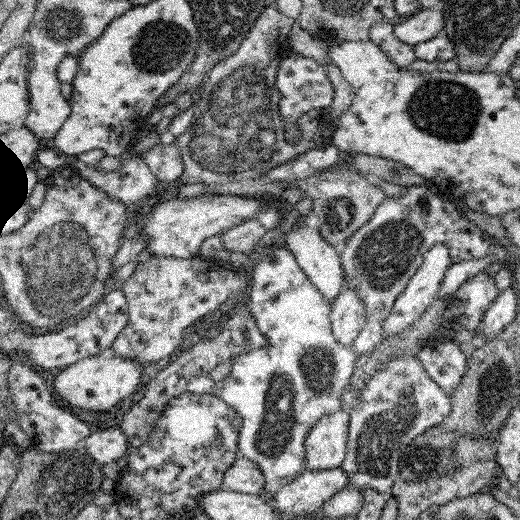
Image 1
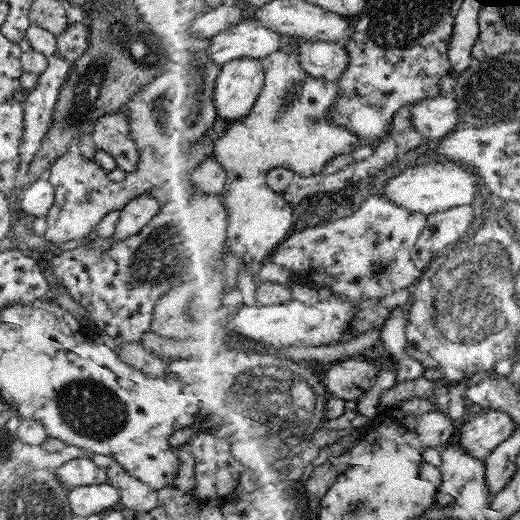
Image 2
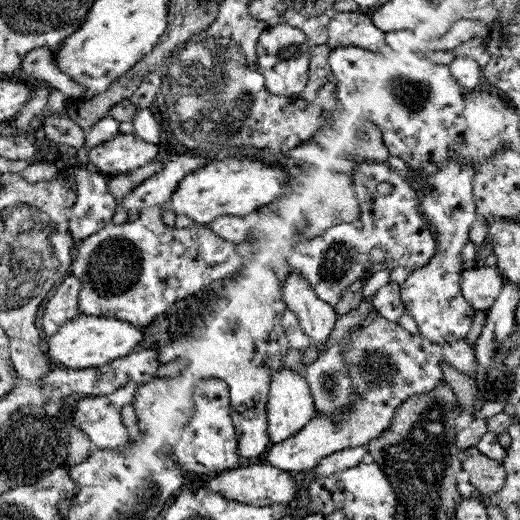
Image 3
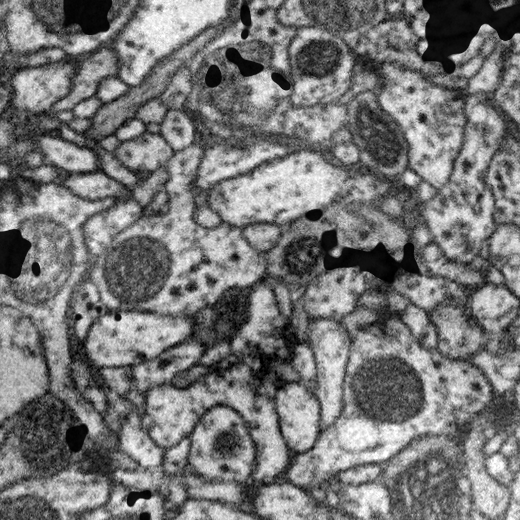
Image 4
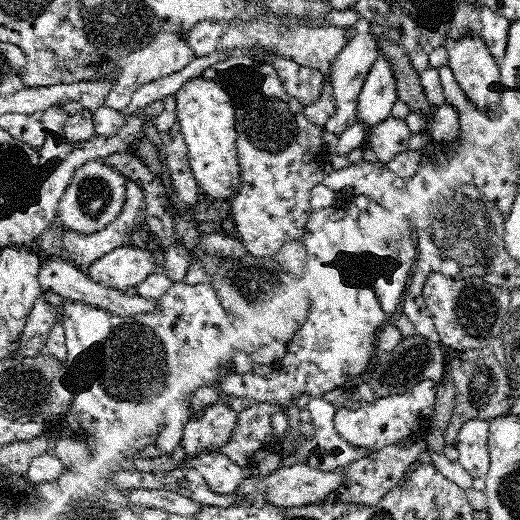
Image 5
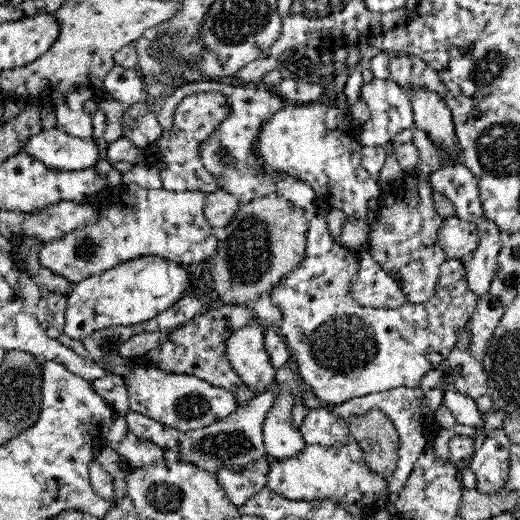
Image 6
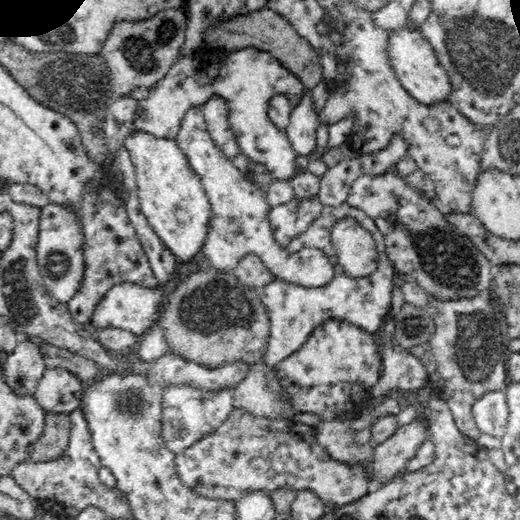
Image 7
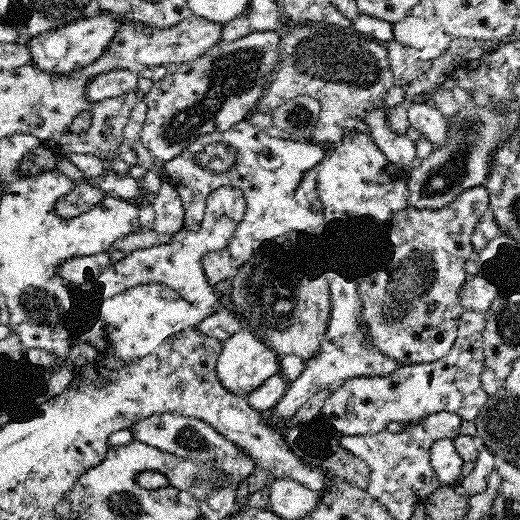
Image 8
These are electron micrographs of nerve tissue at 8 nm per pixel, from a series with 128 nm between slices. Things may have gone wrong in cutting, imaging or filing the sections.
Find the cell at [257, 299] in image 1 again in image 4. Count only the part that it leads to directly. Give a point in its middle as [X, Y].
[248, 380]

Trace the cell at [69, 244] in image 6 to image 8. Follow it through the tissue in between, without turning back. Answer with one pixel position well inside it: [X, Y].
[177, 265]

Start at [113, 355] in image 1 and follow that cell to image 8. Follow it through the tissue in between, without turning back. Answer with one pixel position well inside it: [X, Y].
[142, 321]

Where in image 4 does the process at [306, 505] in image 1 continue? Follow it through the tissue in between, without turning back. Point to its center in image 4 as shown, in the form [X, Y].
[394, 390]

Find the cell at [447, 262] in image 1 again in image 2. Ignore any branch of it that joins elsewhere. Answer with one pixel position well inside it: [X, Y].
[134, 215]

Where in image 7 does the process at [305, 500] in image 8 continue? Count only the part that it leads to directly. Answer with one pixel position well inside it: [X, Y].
[23, 369]

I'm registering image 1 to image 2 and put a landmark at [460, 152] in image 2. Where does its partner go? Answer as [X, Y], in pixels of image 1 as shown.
[97, 409]

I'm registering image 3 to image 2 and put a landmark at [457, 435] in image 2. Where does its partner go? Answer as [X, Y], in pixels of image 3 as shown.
[15, 109]

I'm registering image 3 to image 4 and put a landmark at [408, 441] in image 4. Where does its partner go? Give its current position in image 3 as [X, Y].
[398, 419]

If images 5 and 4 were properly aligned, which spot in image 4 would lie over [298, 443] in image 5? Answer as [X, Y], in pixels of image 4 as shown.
[463, 225]

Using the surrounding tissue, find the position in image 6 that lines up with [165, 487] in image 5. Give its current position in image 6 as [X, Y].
[474, 294]

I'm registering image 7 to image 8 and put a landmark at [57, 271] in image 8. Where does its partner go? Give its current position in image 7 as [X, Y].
[209, 118]

